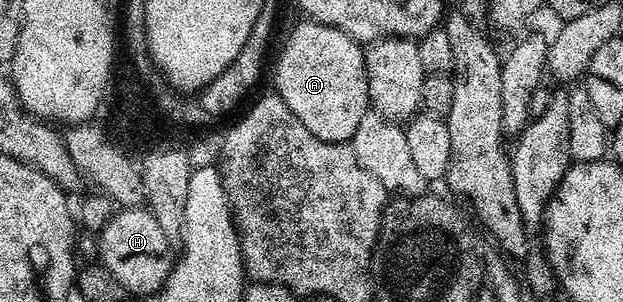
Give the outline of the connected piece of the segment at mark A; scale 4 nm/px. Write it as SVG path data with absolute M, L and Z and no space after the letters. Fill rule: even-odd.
M301 19L283 44L278 49L280 57L276 60L275 95L290 106L294 118L314 134L314 138L322 138L322 142L343 144L351 141L354 130L358 130L358 122L370 111L368 98L368 75L364 69L365 49L357 41L344 33L341 28L326 26L316 20Z

